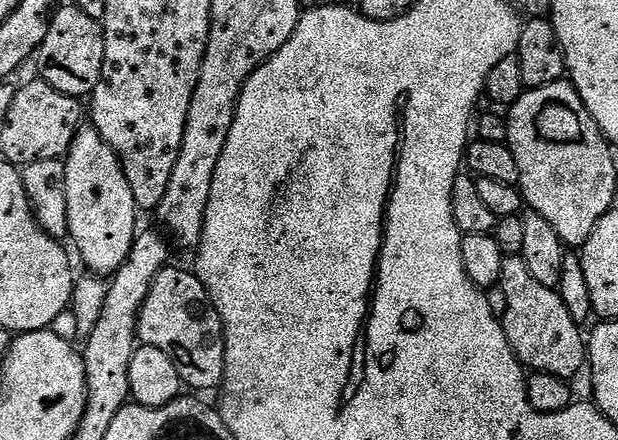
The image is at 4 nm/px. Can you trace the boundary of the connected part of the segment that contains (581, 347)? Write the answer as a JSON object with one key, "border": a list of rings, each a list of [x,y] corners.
{"border":[[[507,256],[502,271],[502,283],[500,285],[508,298],[508,310],[500,318],[502,329],[516,354],[516,358],[522,363],[523,368],[530,372],[543,372],[559,376],[561,380],[573,381],[573,376],[578,371],[583,371],[588,360],[588,344],[584,339],[583,329],[568,314],[568,306],[564,306],[562,296],[557,290],[548,286],[540,286],[532,274],[528,274],[528,266],[524,266],[521,256]]]}

